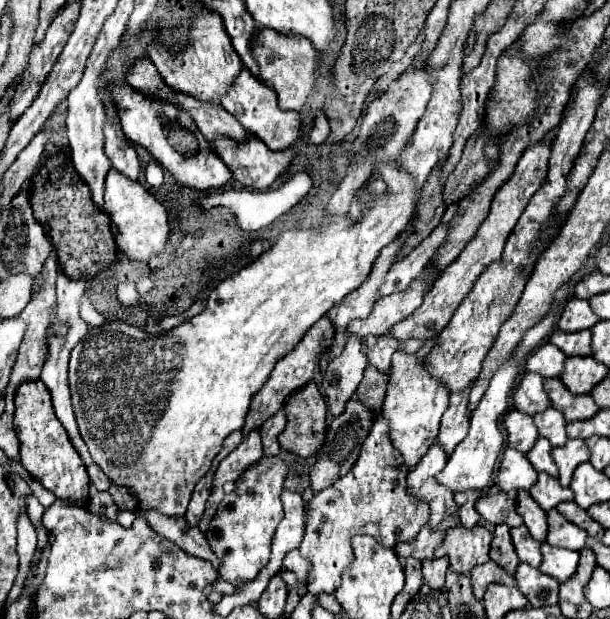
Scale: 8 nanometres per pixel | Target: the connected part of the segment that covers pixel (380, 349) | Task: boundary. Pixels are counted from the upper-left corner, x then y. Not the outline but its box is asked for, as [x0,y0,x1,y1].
[364,336,414,374]

